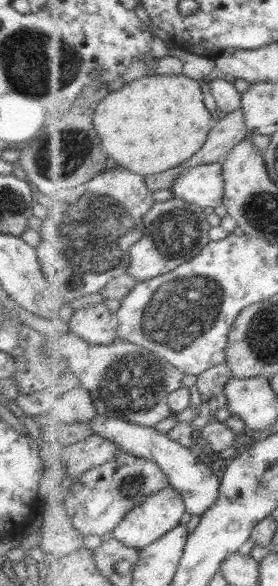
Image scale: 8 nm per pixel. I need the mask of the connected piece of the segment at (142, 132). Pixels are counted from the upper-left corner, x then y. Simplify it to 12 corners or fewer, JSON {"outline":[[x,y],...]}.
{"outline":[[153,75],[108,94],[96,131],[114,164],[183,165],[215,121],[202,81]]}

